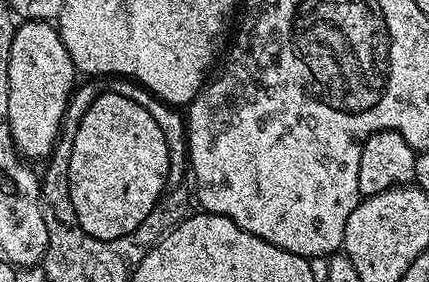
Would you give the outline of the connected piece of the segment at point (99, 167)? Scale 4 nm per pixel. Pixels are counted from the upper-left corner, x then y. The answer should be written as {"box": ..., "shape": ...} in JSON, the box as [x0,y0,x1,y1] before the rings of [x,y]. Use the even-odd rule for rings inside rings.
{"box":[69,92,173,242],"shape":[[[103,92],[93,100],[75,133],[69,161],[69,192],[73,196],[73,212],[80,230],[103,242],[112,242],[136,233],[150,210],[158,205],[168,185],[167,173],[173,161],[167,147],[168,131],[157,128],[157,120],[149,116],[134,97],[123,92]]]}

